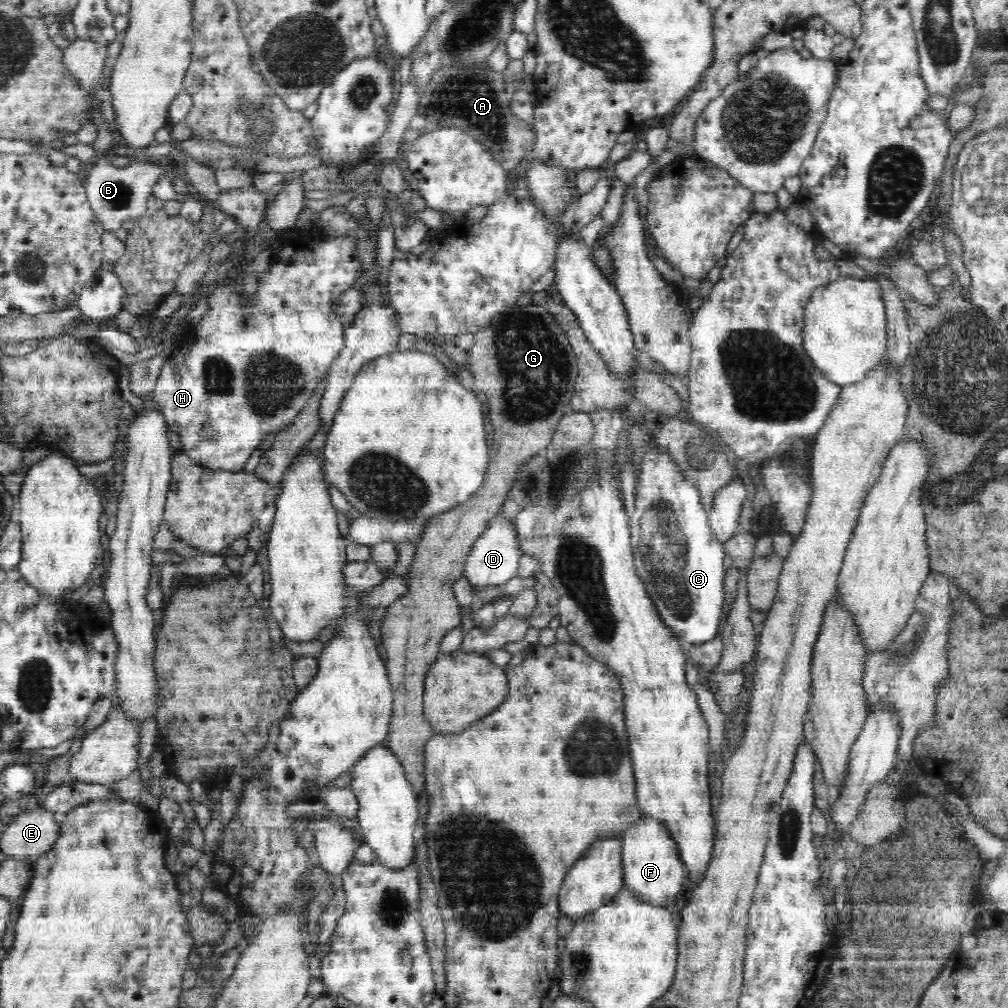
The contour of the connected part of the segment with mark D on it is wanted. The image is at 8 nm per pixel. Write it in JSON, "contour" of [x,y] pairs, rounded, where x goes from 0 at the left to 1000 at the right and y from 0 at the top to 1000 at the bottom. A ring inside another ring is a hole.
{"contour":[[[494,512],[488,514],[482,526],[472,535],[461,558],[461,570],[470,581],[471,588],[484,579],[494,581],[508,575],[514,569],[517,551],[520,549],[513,540],[510,515]]]}

